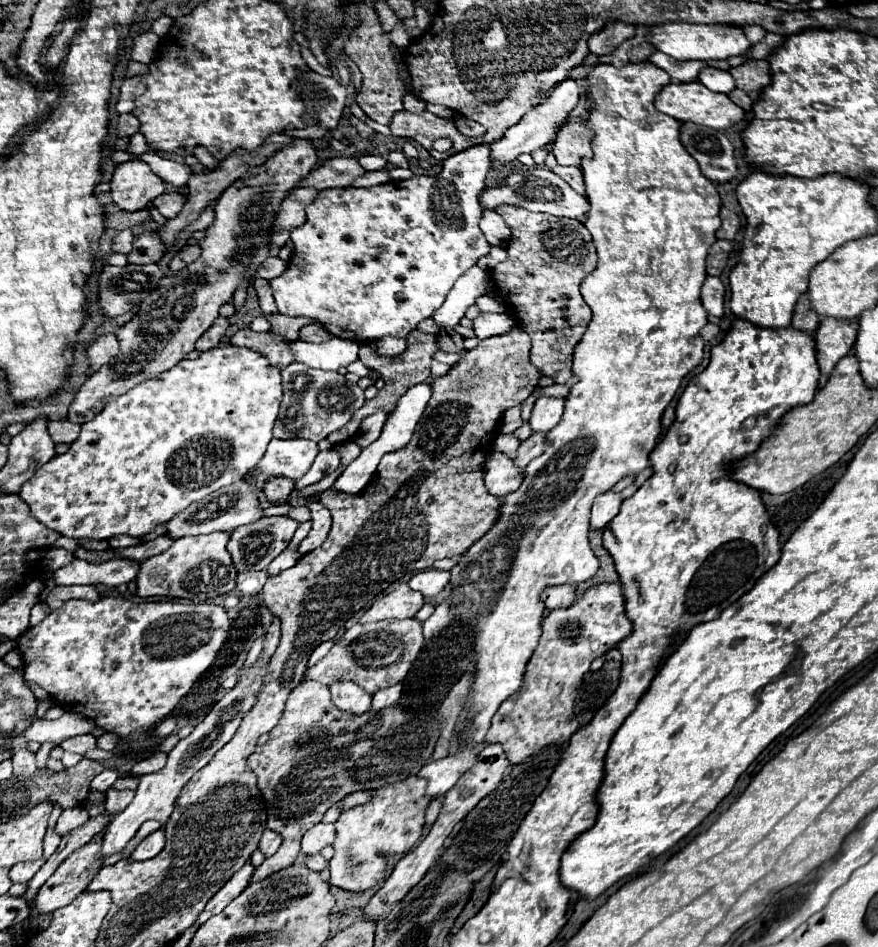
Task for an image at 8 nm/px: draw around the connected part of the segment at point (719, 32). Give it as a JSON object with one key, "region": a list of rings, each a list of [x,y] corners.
{"region":[[[662,23],[650,25],[646,39],[652,41],[652,47],[678,59],[678,61],[712,61],[712,59],[730,59],[746,53],[752,43],[746,39],[744,31],[734,25],[694,25],[694,23]]]}

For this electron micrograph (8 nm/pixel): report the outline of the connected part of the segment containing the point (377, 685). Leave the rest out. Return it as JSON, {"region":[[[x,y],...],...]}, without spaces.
{"region":[[[386,619],[366,625],[358,623],[344,633],[326,657],[304,673],[304,679],[320,681],[324,685],[338,679],[350,679],[374,695],[376,691],[386,689],[406,677],[422,649],[422,643],[422,623],[418,619]]]}

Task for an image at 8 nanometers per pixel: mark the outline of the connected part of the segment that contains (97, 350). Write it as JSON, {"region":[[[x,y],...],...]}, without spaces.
{"region":[[[108,333],[100,335],[86,351],[86,359],[90,363],[90,371],[98,371],[104,363],[108,363],[118,353],[118,339]]]}

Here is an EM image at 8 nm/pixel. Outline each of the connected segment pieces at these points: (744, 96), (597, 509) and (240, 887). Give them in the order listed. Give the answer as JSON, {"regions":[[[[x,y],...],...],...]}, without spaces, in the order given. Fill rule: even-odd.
{"regions":[[[[735,88],[728,96],[733,103],[741,107],[746,113],[752,110],[752,100],[748,94],[741,89]]],[[[606,491],[606,493],[598,495],[598,499],[594,501],[594,507],[592,507],[590,525],[594,529],[606,527],[618,515],[618,509],[620,509],[622,501],[624,501],[624,497],[620,493],[614,493],[614,491]]],[[[246,861],[244,865],[242,865],[242,869],[238,869],[234,875],[232,875],[232,879],[208,901],[208,905],[206,905],[206,909],[202,911],[202,915],[198,917],[198,921],[196,923],[206,923],[212,915],[218,915],[218,913],[222,913],[224,911],[224,907],[228,905],[228,903],[232,903],[246,887],[248,887],[248,883],[250,883],[250,879],[252,879],[252,873],[254,873],[254,865],[252,865],[252,861]]]]}

